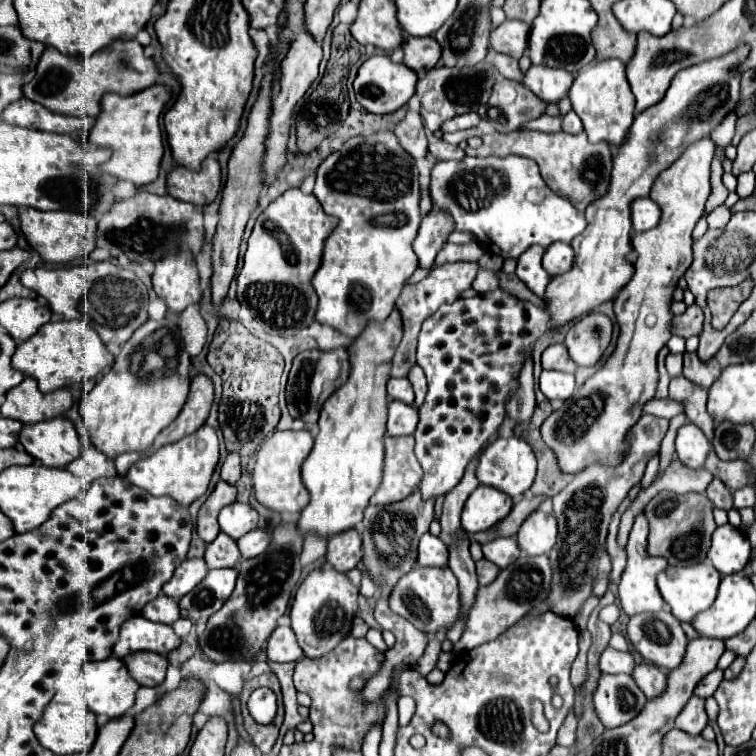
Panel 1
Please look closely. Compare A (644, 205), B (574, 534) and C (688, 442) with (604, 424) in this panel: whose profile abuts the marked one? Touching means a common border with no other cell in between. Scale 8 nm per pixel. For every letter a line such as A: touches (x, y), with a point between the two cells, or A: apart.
A: touches (660, 213)
B: touches (623, 457)
C: apart

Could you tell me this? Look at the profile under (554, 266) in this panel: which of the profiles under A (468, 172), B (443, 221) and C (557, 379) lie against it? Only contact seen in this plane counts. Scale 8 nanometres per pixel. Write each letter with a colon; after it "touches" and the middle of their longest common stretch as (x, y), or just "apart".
A: touches (556, 242)
B: apart
C: apart

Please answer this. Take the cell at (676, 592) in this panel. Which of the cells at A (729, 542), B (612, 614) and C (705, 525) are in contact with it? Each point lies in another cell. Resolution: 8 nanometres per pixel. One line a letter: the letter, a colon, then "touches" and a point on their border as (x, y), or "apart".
A: touches (714, 567)
B: apart
C: touches (688, 564)

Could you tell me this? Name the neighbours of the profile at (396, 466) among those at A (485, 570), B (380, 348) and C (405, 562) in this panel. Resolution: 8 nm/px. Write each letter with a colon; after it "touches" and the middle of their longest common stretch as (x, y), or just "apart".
A: apart
B: touches (380, 482)
C: touches (392, 502)

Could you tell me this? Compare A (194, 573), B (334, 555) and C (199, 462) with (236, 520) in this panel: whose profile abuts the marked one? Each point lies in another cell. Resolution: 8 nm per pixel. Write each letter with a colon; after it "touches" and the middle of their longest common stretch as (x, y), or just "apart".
A: apart
B: apart
C: apart

